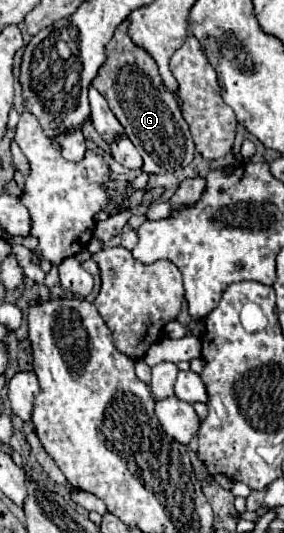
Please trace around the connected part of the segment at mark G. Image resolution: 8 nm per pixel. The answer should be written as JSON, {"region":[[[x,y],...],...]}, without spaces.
{"region":[[[129,19],[117,27],[111,43],[107,45],[105,63],[99,67],[93,85],[107,99],[111,111],[123,125],[125,135],[141,153],[145,173],[173,173],[193,161],[195,145],[189,125],[183,119],[179,99],[163,85],[153,57],[131,41]]]}

